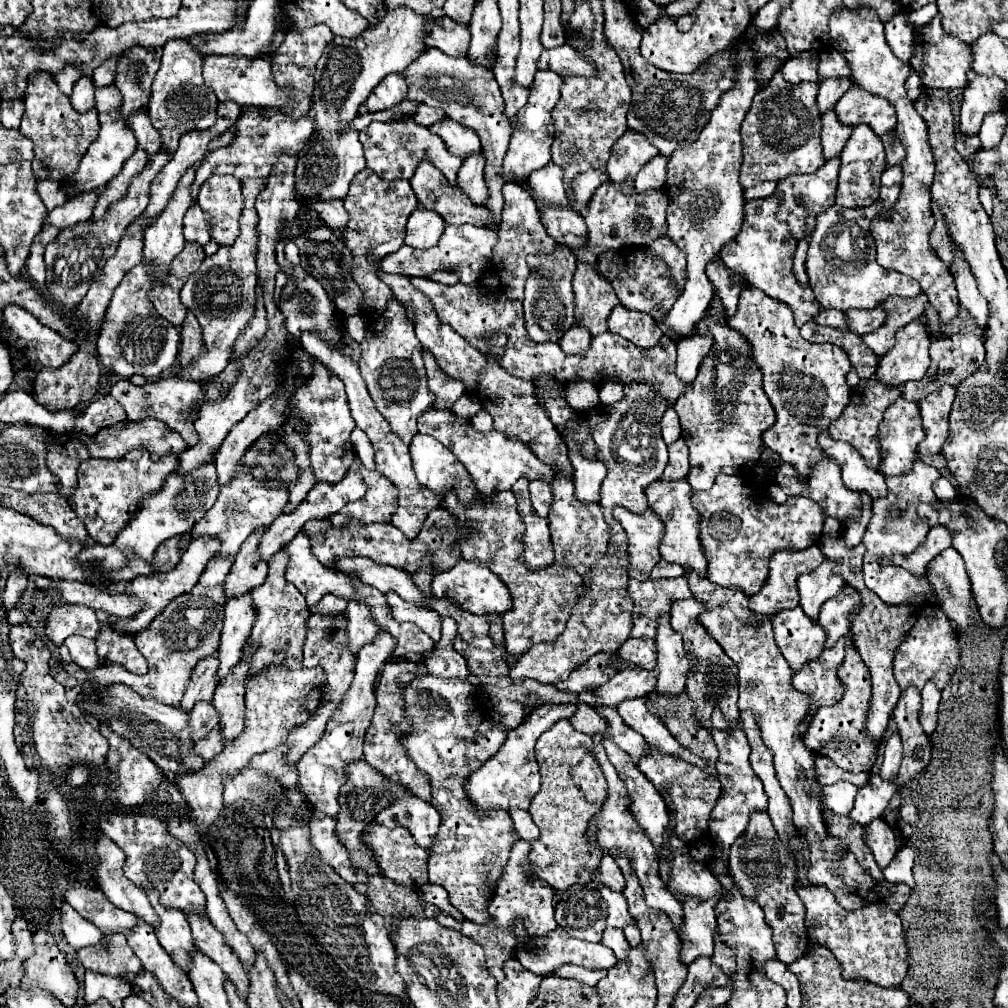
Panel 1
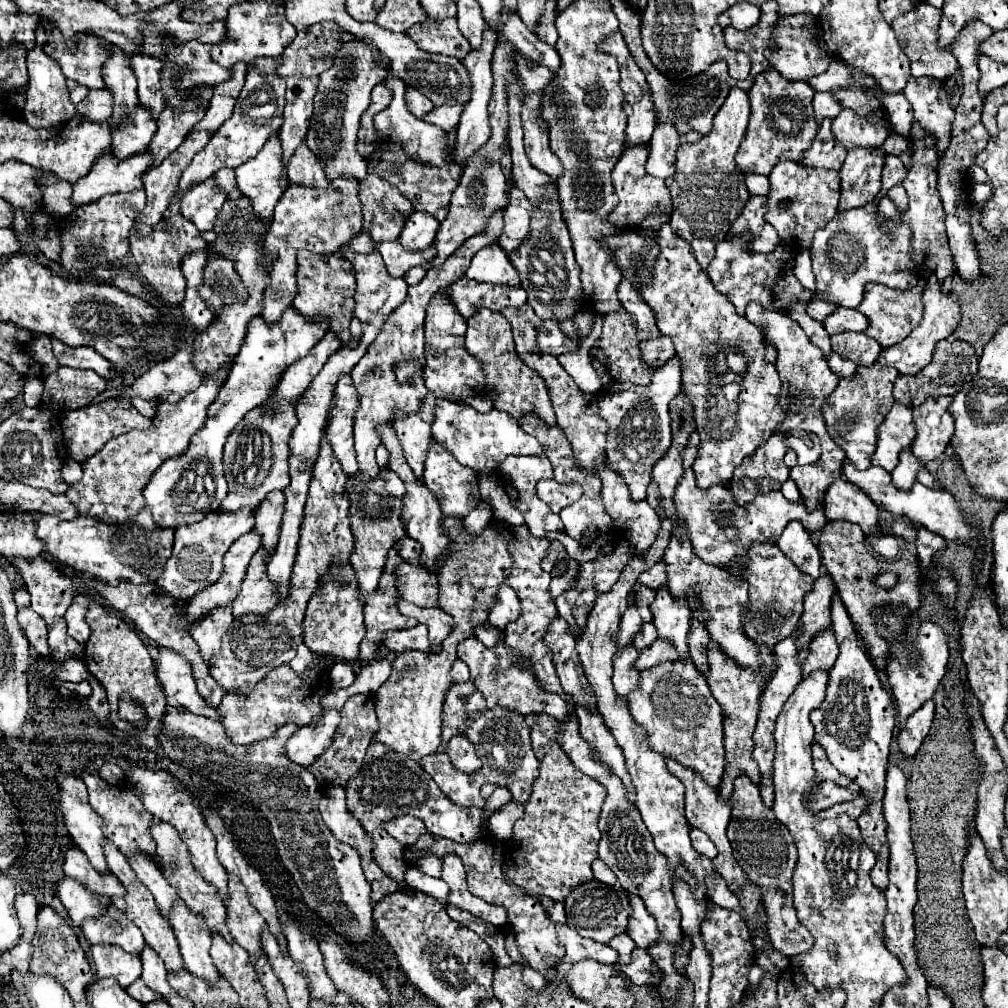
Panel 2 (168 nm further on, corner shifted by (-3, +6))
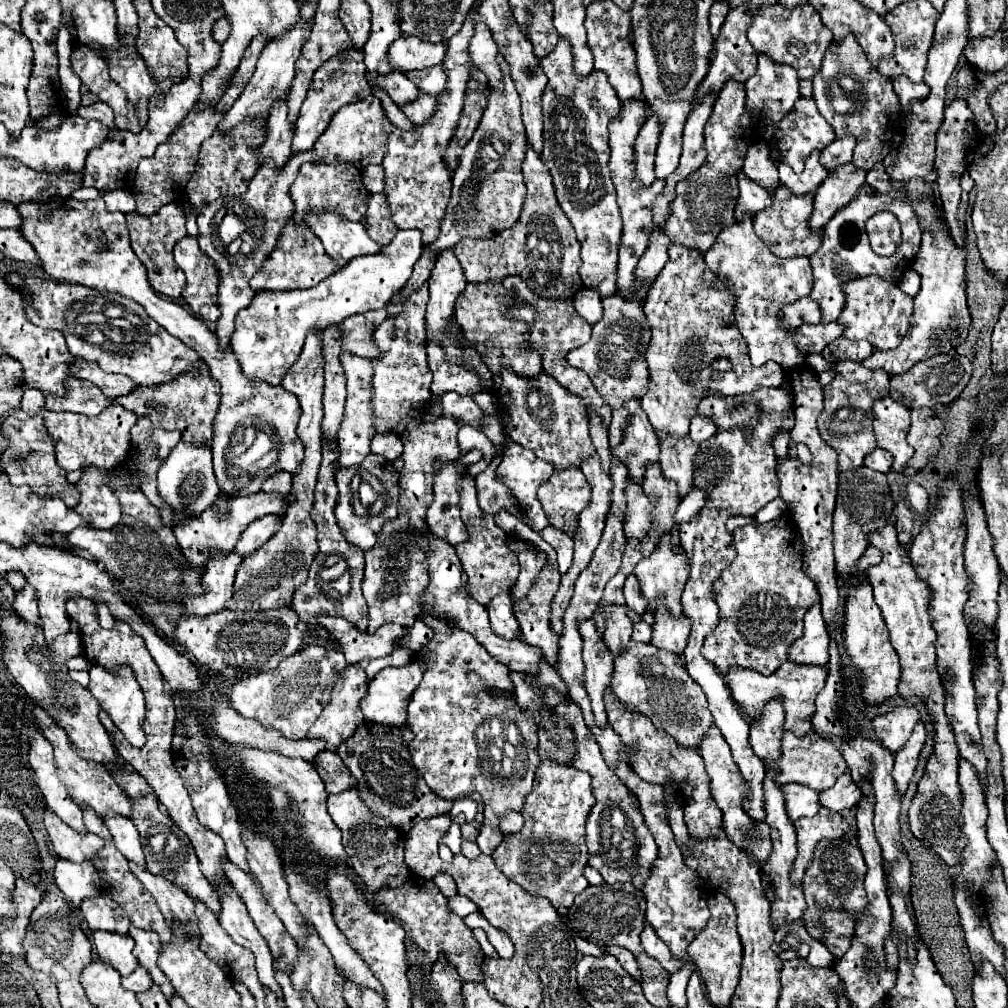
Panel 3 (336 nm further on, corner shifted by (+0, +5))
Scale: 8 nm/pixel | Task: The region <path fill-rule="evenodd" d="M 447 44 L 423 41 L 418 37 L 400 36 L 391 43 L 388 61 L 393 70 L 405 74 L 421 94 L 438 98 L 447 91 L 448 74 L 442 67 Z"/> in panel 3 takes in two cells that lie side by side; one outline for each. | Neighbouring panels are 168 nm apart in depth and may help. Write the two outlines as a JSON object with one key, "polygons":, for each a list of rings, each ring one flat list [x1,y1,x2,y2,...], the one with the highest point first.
{"polygons":[[[400,36,391,43,388,61,393,70,405,74,411,70,425,69,442,65,447,55,447,44,423,41,418,37]],[[442,65,411,70,406,72,405,75,418,87,421,94,438,98,438,95,447,91,448,74]]]}

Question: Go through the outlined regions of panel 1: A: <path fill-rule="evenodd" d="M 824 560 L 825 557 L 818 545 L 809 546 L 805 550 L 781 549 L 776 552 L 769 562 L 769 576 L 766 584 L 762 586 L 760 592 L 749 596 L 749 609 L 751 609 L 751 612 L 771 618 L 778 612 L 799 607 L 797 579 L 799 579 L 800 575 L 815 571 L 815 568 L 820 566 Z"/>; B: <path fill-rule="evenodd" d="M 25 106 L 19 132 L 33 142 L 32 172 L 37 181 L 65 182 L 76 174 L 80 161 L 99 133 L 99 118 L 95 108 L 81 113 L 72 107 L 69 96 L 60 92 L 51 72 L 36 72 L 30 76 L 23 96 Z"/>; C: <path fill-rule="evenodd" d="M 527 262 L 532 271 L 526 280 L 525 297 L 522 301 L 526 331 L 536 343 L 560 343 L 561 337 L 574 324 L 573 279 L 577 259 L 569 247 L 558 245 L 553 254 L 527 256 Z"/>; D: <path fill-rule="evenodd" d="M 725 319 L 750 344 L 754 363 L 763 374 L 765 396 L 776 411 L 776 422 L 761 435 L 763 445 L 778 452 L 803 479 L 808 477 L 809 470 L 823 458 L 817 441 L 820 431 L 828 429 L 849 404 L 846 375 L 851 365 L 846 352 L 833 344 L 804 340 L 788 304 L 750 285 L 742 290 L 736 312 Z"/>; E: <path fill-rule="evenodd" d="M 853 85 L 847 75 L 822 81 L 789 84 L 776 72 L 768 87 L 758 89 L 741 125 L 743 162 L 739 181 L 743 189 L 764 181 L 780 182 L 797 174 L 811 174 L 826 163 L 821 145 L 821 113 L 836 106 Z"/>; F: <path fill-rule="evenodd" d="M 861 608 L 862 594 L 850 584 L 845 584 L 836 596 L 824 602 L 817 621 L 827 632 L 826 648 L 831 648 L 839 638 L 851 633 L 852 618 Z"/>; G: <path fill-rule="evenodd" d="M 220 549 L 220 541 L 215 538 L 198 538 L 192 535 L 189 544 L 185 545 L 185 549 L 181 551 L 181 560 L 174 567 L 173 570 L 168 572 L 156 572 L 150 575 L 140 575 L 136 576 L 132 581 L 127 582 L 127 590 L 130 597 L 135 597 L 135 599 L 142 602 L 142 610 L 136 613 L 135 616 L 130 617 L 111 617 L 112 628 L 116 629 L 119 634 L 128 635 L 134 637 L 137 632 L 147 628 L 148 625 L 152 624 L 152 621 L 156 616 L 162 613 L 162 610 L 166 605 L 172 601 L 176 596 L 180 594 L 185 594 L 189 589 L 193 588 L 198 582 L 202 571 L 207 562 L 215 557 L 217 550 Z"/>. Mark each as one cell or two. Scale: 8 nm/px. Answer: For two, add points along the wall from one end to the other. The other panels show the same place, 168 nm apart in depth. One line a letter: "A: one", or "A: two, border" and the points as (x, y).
A: one
B: one
C: one
D: one
E: two, border (819, 81), (816, 102), (820, 113)
F: one
G: one

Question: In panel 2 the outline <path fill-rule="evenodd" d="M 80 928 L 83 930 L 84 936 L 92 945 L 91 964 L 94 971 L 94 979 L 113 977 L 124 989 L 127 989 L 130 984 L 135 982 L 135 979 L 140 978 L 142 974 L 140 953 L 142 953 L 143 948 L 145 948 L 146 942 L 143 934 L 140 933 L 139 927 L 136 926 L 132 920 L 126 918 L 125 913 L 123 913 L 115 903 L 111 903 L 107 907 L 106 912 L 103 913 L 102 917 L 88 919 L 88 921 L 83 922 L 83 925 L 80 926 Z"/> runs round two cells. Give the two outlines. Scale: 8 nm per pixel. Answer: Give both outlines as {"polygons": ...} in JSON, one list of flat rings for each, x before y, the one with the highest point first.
{"polygons":[[[111,903,102,917,91,918,80,926,91,945,116,945,128,953,140,954,146,942,139,927]],[[92,945,91,959,94,979,113,977,124,989,127,989,128,986,135,982,135,979,139,979,142,974,140,954,128,953,116,945]]]}

